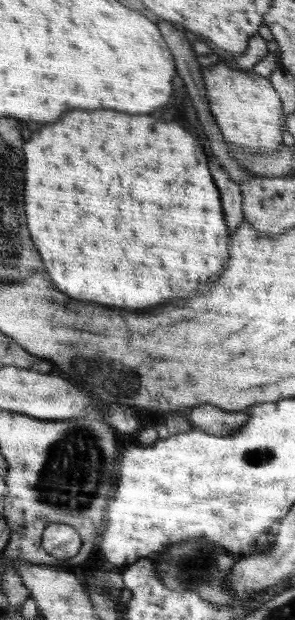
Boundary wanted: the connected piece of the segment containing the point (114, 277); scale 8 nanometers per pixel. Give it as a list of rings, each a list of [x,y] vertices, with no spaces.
[[[70,111],[60,121],[42,127],[38,133],[32,135],[32,139],[24,145],[24,157],[26,157],[26,225],[30,229],[32,241],[36,243],[38,253],[44,259],[46,273],[54,281],[54,285],[76,299],[88,299],[102,305],[114,305],[114,307],[128,307],[128,309],[146,309],[146,307],[158,307],[172,299],[184,299],[184,297],[196,297],[210,289],[212,281],[220,277],[224,271],[224,265],[228,261],[228,229],[222,215],[220,205],[220,193],[214,185],[214,179],[210,177],[206,155],[202,151],[202,145],[198,139],[188,133],[178,123],[164,123],[154,121],[150,115],[126,115],[116,111]]]

